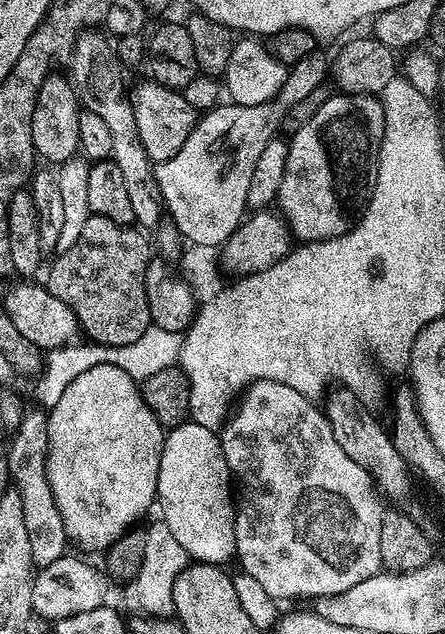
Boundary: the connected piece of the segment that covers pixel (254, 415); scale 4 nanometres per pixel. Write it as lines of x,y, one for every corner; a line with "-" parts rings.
274,380
250,384
240,400
241,409
224,421
225,432
220,433
237,487
235,538
240,571
251,574
267,594
281,602
292,596
334,596
382,571
379,550
385,517
382,497
368,468
359,466
339,444
339,438
335,438
328,415
322,409
320,412
314,401
299,394
299,390

